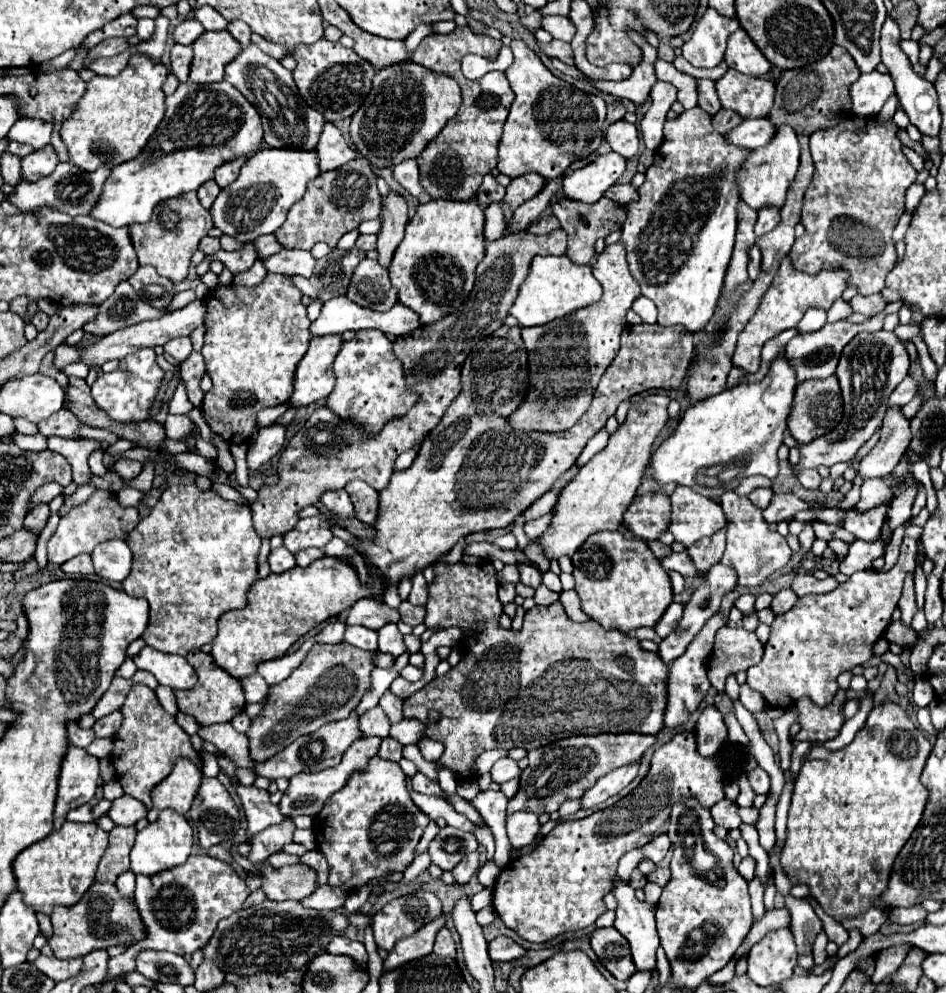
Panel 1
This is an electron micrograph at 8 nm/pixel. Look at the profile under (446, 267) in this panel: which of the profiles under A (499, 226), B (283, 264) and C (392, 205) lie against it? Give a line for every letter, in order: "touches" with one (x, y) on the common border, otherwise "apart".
A: touches (483, 225)
B: apart
C: touches (399, 244)

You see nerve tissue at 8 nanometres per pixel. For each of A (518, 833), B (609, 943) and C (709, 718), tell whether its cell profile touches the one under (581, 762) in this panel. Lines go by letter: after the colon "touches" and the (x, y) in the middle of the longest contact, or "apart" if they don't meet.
A: touches (525, 811)
B: apart
C: apart

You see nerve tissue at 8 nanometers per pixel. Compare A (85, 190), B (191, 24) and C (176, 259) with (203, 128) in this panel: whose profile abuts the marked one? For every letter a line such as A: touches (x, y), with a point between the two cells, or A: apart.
A: touches (102, 190)
B: apart
C: touches (157, 204)

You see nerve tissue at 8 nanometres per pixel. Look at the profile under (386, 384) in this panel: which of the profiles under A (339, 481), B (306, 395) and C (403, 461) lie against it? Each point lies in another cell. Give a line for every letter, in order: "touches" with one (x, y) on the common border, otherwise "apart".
A: touches (392, 419)
B: touches (333, 370)
C: apart

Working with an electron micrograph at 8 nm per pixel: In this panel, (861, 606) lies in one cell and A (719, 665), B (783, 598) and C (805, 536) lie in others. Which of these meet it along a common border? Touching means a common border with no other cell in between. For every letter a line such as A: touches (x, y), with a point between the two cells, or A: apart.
A: touches (759, 662)
B: touches (788, 609)
C: apart

